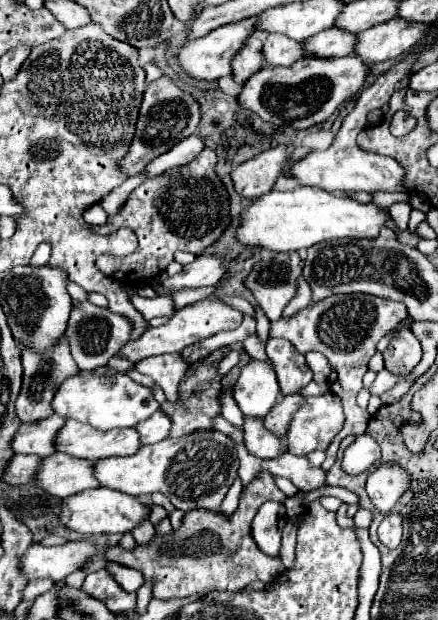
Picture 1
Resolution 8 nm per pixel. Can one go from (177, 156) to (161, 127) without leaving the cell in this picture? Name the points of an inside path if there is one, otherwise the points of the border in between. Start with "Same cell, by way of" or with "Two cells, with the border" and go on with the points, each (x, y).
Two cells, with the border (143, 173), (144, 168), (153, 159), (170, 151), (183, 139), (197, 133)

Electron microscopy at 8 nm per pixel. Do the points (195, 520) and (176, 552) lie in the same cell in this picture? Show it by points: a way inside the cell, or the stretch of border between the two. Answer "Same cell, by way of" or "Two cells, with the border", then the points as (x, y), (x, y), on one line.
Same cell, by way of (176, 548)

